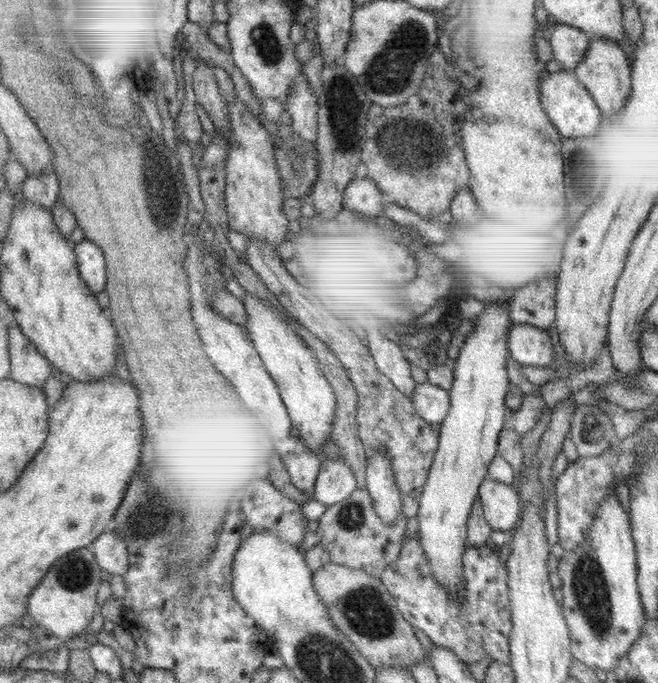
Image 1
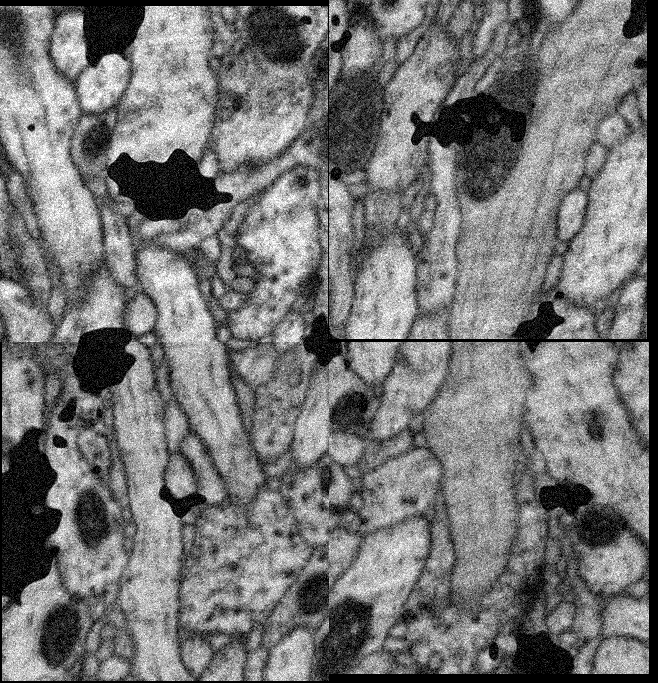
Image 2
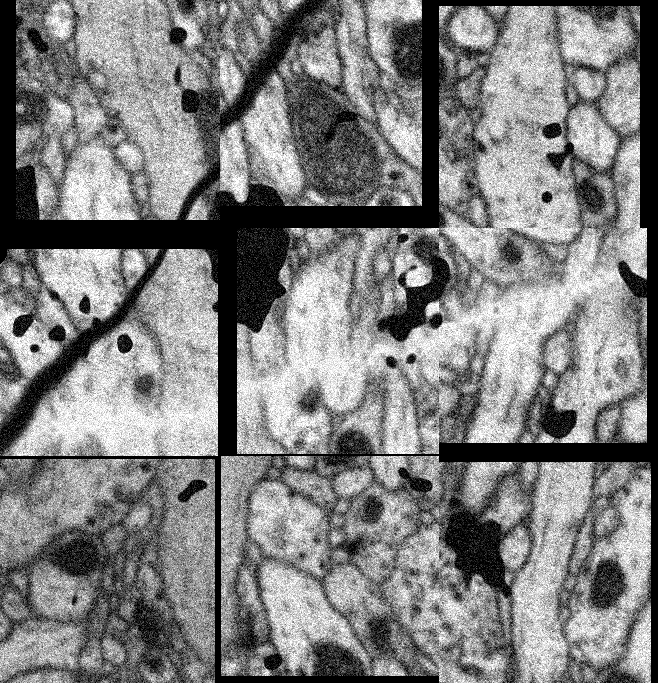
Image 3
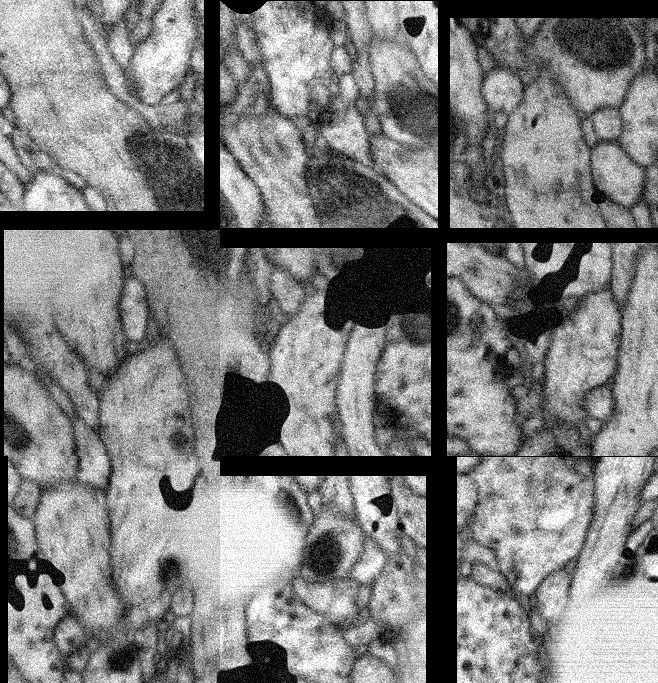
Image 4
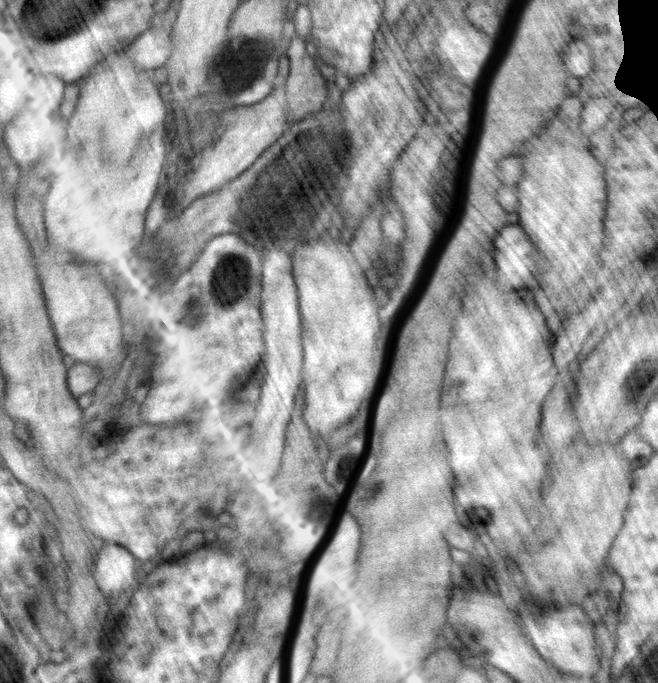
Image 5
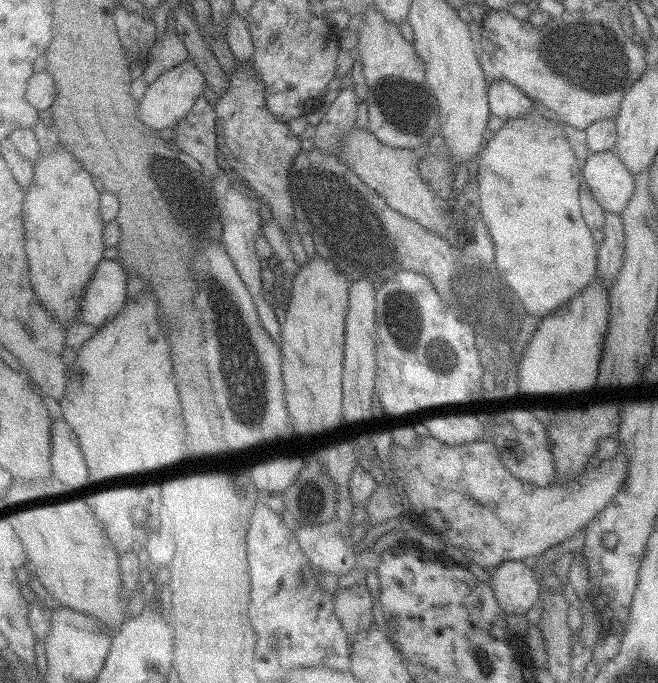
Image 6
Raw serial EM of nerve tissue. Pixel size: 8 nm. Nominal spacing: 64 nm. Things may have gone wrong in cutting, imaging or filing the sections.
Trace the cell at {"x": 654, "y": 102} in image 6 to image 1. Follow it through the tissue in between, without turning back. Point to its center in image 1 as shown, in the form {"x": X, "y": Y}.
{"x": 606, "y": 71}

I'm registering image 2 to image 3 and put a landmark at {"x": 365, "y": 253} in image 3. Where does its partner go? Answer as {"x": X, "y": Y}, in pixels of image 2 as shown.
{"x": 343, "y": 212}

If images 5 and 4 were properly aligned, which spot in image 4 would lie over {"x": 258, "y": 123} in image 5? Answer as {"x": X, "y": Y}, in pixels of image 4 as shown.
{"x": 399, "y": 162}

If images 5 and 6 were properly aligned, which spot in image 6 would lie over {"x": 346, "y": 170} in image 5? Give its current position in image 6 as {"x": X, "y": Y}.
{"x": 296, "y": 204}

